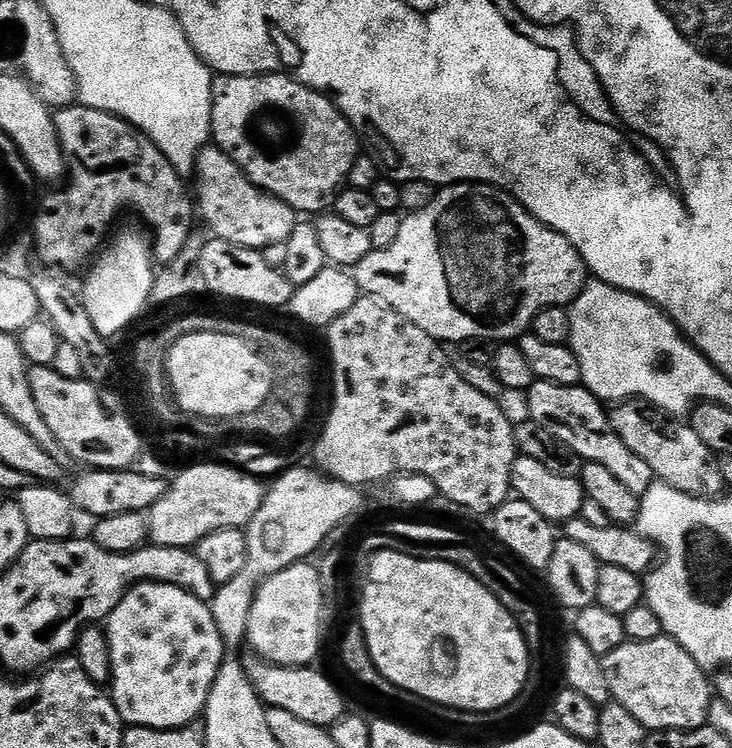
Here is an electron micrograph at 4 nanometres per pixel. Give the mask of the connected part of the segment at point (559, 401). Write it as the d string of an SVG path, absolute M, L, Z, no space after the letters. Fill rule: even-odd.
M537 380L526 393L528 399L527 415L534 422L546 426L570 450L574 450L585 462L598 462L598 466L606 466L629 488L635 496L643 496L646 490L654 483L650 466L618 438L612 425L609 409L598 399L593 392L583 386L558 386L554 382ZM605 408L605 409L604 409Z

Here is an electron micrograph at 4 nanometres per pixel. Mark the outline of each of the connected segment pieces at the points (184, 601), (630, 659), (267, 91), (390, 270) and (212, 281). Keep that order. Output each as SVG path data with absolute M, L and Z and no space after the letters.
M145 582L128 589L106 621L112 654L110 695L125 725L134 728L185 728L203 717L214 678L218 678L218 670L226 659L226 649L212 613L205 601L194 598L194 594L178 586Z
M665 635L654 638L654 642L628 640L622 646L618 646L618 650L610 650L610 654L606 654L602 659L606 682L610 682L612 700L626 706L626 710L630 710L630 714L634 714L634 718L638 718L642 726L654 732L658 730L685 732L705 727L709 723L708 715L714 699L714 688L710 683L709 673L700 668L698 662L694 662L694 658L690 658L690 654L686 654L686 650L682 650L682 646L678 646L676 640L671 640Z
M288 74L217 75L212 82L211 139L215 147L222 149L257 188L269 196L277 196L281 204L290 205L300 214L320 214L333 207L336 193L345 187L350 166L358 155L358 133L352 123L323 92L307 88Z
M467 183L441 187L436 193L434 202L430 202L430 206L417 212L407 213L402 222L402 230L398 230L398 239L385 248L373 248L370 254L366 254L366 258L362 258L362 262L356 264L354 275L363 295L382 298L382 302L394 306L394 310L398 310L398 314L402 314L402 318L410 318L410 322L414 322L414 326L418 326L418 330L426 330L426 334L430 334L430 338L447 342L449 345L452 343L460 346L465 340L473 340L474 338L486 338L497 342L515 341L531 329L532 319L543 308L571 305L584 288L590 273L584 267L584 259L578 254L576 247L561 232L547 228L540 219L530 215L509 192L502 188L496 188L492 184Z
M223 237L207 239L199 258L199 272L202 274L204 288L214 294L252 302L264 308L291 305L294 291L291 282L284 277L281 269L266 263L263 253L255 247L226 242Z

